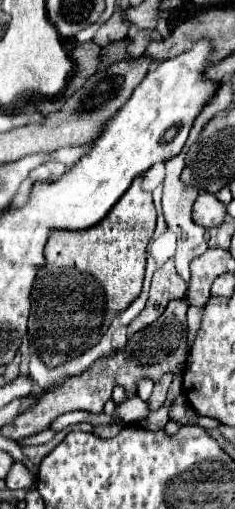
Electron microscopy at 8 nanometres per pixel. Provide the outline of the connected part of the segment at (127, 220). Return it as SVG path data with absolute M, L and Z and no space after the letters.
M138 176L132 182L130 190L126 190L126 194L118 200L118 206L114 206L114 210L110 210L110 214L106 214L106 218L102 218L102 222L98 222L98 226L92 226L90 230L50 230L50 238L46 240L46 248L44 248L46 264L42 266L42 270L38 270L38 274L34 278L34 284L32 284L32 292L30 292L32 308L30 308L30 320L28 320L28 336L30 336L30 342L32 342L32 350L36 354L40 354L42 360L48 366L58 366L60 362L66 362L66 360L82 354L84 350L92 348L102 338L102 334L104 334L102 330L106 330L110 326L114 314L122 312L140 294L142 282L144 282L144 272L146 272L146 246L148 246L148 240L154 234L154 228L156 228L156 208L154 208L152 192L144 190L142 182L144 182L144 176Z

